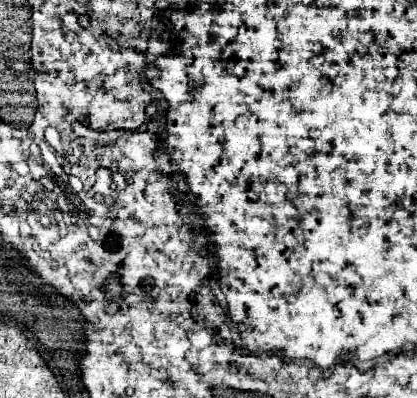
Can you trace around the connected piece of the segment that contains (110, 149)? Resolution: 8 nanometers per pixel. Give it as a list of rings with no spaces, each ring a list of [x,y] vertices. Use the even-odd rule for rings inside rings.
[[[110,144],[105,147],[99,147],[95,151],[98,152],[100,167],[109,169],[111,163],[116,160],[116,158],[114,158],[114,144],[112,144],[112,146]]]

